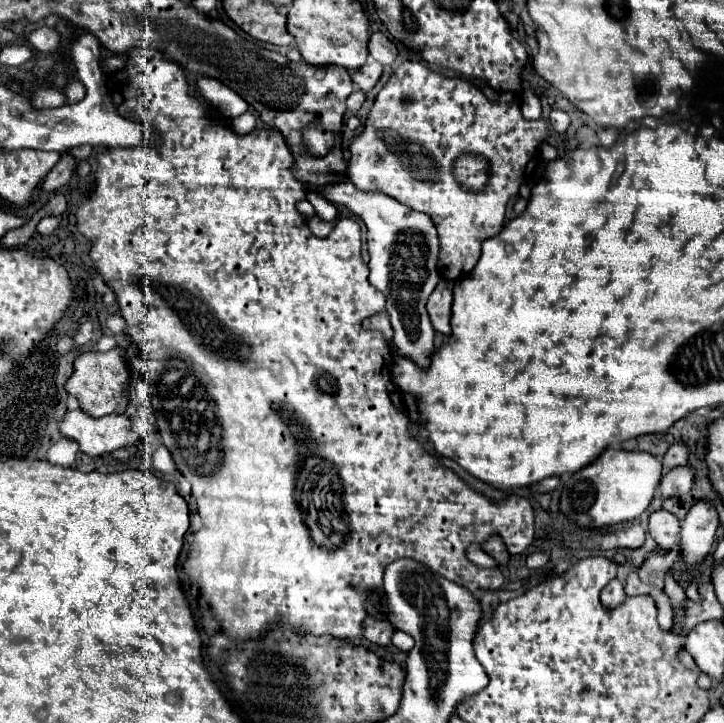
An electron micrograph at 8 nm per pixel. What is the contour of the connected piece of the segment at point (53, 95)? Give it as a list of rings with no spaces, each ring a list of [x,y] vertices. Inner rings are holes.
[[[41,88],[35,90],[31,96],[31,106],[33,108],[57,108],[67,102],[67,96],[57,90],[57,88]]]

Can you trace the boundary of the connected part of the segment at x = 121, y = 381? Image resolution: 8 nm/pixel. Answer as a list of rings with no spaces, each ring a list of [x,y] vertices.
[[[113,348],[109,352],[85,352],[75,360],[75,372],[67,380],[67,392],[73,394],[81,408],[91,416],[123,414],[129,404],[129,370],[125,362],[125,350]]]

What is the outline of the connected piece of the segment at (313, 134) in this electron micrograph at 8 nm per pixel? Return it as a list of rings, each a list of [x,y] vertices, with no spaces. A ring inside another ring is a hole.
[[[311,126],[311,128],[307,128],[307,132],[303,132],[303,140],[305,140],[311,154],[323,156],[331,148],[333,132],[327,132],[327,130],[319,128],[319,126]]]

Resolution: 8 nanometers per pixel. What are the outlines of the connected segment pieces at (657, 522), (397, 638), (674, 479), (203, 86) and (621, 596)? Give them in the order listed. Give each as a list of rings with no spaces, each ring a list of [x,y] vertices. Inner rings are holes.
[[[661,508],[649,516],[649,534],[659,548],[671,550],[679,542],[679,520]]]
[[[397,630],[397,632],[393,634],[393,644],[395,644],[399,650],[409,652],[409,650],[415,646],[415,640],[413,640],[413,636],[411,636],[411,634]]]
[[[689,466],[673,468],[661,476],[659,492],[663,498],[671,498],[671,496],[687,494],[691,490],[691,484],[693,484],[693,470]]]
[[[199,74],[195,78],[195,88],[205,98],[205,102],[219,108],[219,112],[227,118],[235,118],[235,116],[241,116],[247,112],[247,102],[237,92],[233,92],[223,82],[219,82],[211,76]]]
[[[617,578],[611,580],[601,592],[601,602],[603,602],[605,608],[617,608],[617,606],[621,606],[625,602],[625,598],[627,598],[625,588]]]

